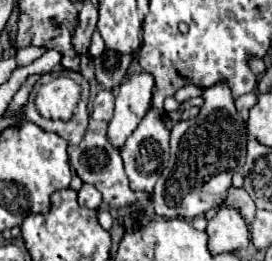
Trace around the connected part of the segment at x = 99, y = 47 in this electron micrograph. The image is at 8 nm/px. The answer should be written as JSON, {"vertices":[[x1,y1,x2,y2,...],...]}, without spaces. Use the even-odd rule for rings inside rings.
{"vertices":[[95,31,92,35,90,46,88,48,88,56,92,58,97,58,98,56,101,56,106,49,104,41,102,40,102,37,98,31]]}

